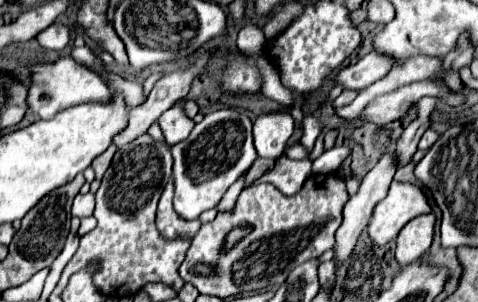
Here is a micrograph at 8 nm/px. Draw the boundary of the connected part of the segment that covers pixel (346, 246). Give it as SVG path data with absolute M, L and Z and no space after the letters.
M376 128L374 146L376 146L378 152L382 152L382 156L380 156L380 160L376 162L376 166L364 176L360 190L358 190L358 192L346 202L346 206L344 206L344 222L342 222L342 226L338 228L338 232L336 232L336 246L334 246L336 270L338 270L342 264L346 264L346 260L352 256L352 252L354 252L354 248L356 248L356 242L358 242L362 230L368 226L368 220L370 220L370 216L372 216L374 206L378 204L378 200L382 200L382 198L386 196L386 192L388 192L390 184L392 184L394 172L398 170L398 166L396 166L396 164L398 164L398 158L396 158L396 154L392 152L392 150L396 148L396 140L392 140L390 134L392 134L392 132L390 132L388 128Z

